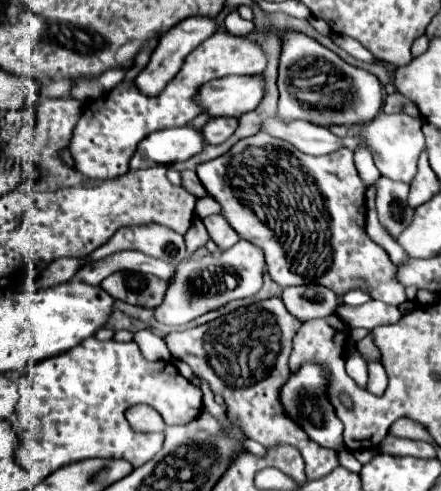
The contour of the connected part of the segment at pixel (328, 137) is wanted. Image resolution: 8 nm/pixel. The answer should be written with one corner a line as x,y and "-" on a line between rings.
269,118
263,122
263,132
291,142
295,148
311,156
331,154
341,148
341,138
333,136
327,128
317,128
315,124
305,124
301,120
295,120
293,124
281,124
279,118

